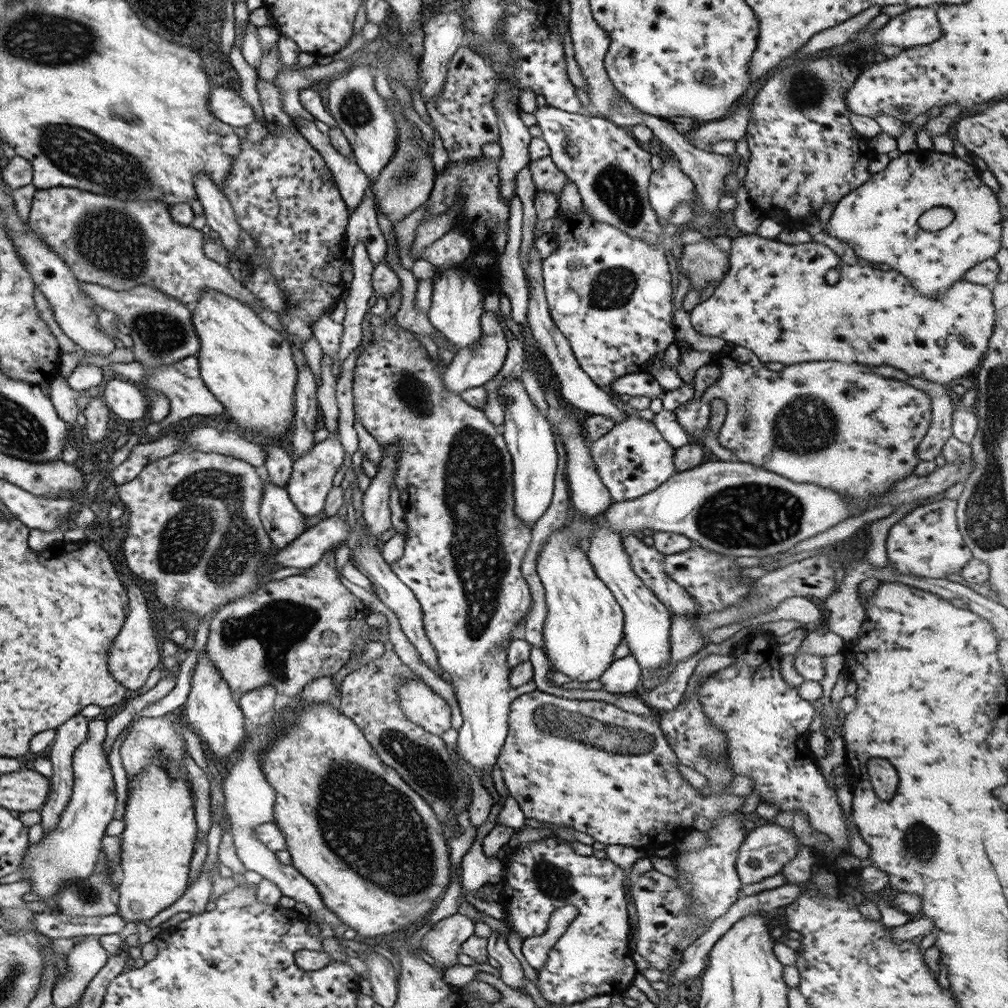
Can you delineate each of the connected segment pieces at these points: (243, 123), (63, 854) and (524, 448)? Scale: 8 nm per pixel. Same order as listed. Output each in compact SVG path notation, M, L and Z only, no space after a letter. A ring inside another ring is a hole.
M221 86L211 89L208 106L215 120L231 127L247 127L255 121L251 106L233 90Z
M89 719L87 740L83 744L77 746L77 750L73 752L73 760L71 760L72 770L72 789L71 796L65 809L59 815L59 823L57 827L53 827L33 844L27 843L22 858L19 871L21 872L20 880L27 880L31 889L29 893L39 896L41 900L51 900L53 896L59 892L61 886L65 886L65 882L75 882L81 878L87 878L97 867L98 862L102 858L102 838L105 836L105 826L114 817L115 805L117 804L117 796L115 796L115 782L111 774L110 766L107 763L107 756L102 749L102 743L105 738L106 722Z
M501 381L497 394L503 410L503 422L499 431L512 460L511 484L515 515L533 528L533 523L543 515L552 498L553 480L557 470L557 449L553 442L553 433L550 423L533 405L521 381Z

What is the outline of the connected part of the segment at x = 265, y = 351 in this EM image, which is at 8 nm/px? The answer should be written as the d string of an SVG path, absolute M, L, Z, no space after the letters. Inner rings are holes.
M203 290L199 294L199 298L195 300L195 303L190 305L187 304L187 308L191 310L191 325L195 329L195 334L197 334L197 339L199 339L199 350L197 350L195 357L197 359L198 370L200 373L200 379L203 381L203 384L207 387L207 390L215 396L223 408L225 408L225 416L229 416L237 426L241 428L247 428L251 430L253 434L261 434L265 438L281 438L287 432L287 428L291 426L291 422L294 421L294 388L296 383L296 366L292 359L292 347L289 342L281 336L277 331L271 329L267 324L264 324L259 317L255 314L253 309L249 308L245 304L241 304L239 300L233 300L231 296L225 296L221 292L215 290Z

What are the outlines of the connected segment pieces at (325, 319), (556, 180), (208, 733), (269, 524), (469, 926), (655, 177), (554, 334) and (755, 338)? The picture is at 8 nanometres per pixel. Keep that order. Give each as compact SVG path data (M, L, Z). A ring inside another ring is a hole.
M325 312L311 324L311 329L323 354L331 357L331 373L337 379L340 373L339 364L337 364L337 351L339 351L339 337L341 337L343 326L340 323L333 322Z
M549 156L539 158L538 160L530 160L527 168L531 173L531 178L535 186L535 191L547 192L553 194L557 201L563 192L563 186L567 182L566 175L555 167Z
M204 650L198 653L195 668L191 672L191 688L180 710L183 710L185 724L191 726L191 730L197 734L200 742L205 742L207 748L219 758L225 758L237 750L237 746L245 738L243 714L236 702L236 697L233 696L213 664L204 656Z
M263 470L260 474L263 477L263 492L258 506L259 520L274 550L285 548L306 529L305 516L289 500L285 487L271 484Z
M456 911L437 921L433 928L420 938L420 947L437 965L445 968L459 964L457 954L461 943L473 934L474 922Z
M675 158L663 159L660 170L653 171L647 184L647 198L657 220L667 220L680 202L693 206L697 192L689 177L679 169Z
M533 244L528 249L525 272L528 276L530 289L526 306L527 326L529 327L529 332L531 332L531 338L537 342L537 348L549 362L551 372L557 377L559 392L564 402L579 410L584 416L595 414L605 415L611 417L615 423L621 423L625 419L626 414L623 414L623 410L617 409L611 403L611 395L607 395L606 389L597 386L581 371L577 360L575 360L575 356L573 356L569 342L559 332L559 329L553 324L549 316L546 298L543 292L543 278L541 278L541 259Z
M755 233L751 235L741 234L740 238L731 240L730 249L728 251L729 267L723 275L723 279L717 282L715 290L709 295L705 301L697 303L688 313L689 322L699 334L703 336L718 336L725 343L735 343L749 349L758 359L759 362L767 364L767 362L780 362L783 365L797 364L797 362L811 362L811 360L821 361L837 361L844 363L859 363L870 366L893 366L905 373L907 376L915 376L923 378L940 385L948 385L949 382L956 378L963 378L969 373L974 373L980 364L980 360L987 350L989 336L992 333L994 323L994 310L992 305L992 292L990 286L971 284L962 278L947 287L947 291L943 295L937 297L929 297L923 295L909 283L909 279L896 270L890 269L883 271L878 268L869 267L869 265L860 266L857 263L847 265L841 262L838 256L823 244L814 242L805 242L805 244L783 244L776 239L767 239L757 236ZM831 268L839 268L839 278L834 284L827 284L824 276L827 270Z

